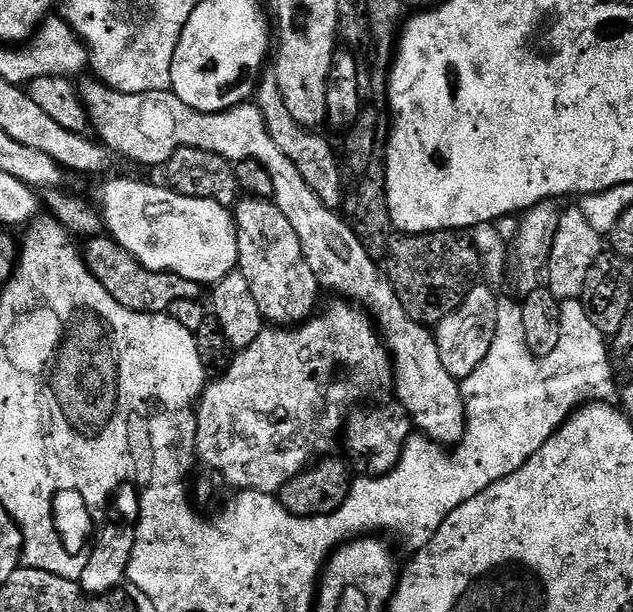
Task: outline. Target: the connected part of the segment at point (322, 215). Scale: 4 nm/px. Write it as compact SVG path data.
M90 77L78 88L79 96L83 98L83 104L87 110L87 117L90 124L95 127L94 134L98 142L104 147L108 147L116 156L124 155L127 159L132 159L135 163L140 163L143 167L162 168L182 147L189 149L201 149L205 153L215 153L217 157L230 159L232 164L240 163L246 159L257 161L273 177L273 201L289 217L289 225L293 225L293 233L301 241L301 249L305 253L305 261L309 269L317 277L320 288L336 291L336 296L358 305L364 312L370 314L374 326L377 328L382 340L387 344L387 350L391 353L391 362L395 369L395 385L393 388L394 398L407 411L414 430L427 436L434 443L443 445L454 445L462 439L467 431L467 410L463 404L463 394L459 388L460 380L454 379L445 369L445 364L441 361L441 353L437 353L437 341L434 334L424 324L413 321L409 313L401 305L397 293L393 289L391 280L381 270L380 264L369 257L365 251L365 246L355 235L352 224L346 219L343 220L339 213L332 208L324 205L317 197L309 185L305 185L305 177L297 173L297 165L277 149L273 137L269 137L269 129L263 114L259 112L258 106L254 102L242 103L240 107L231 107L228 111L221 113L201 113L185 101L181 101L175 92L168 89L166 91L150 91L149 93L121 93L108 87L106 83L98 78Z

